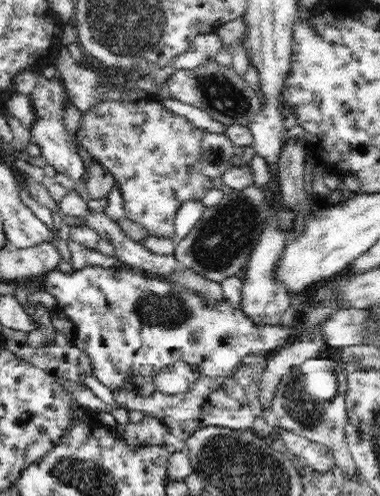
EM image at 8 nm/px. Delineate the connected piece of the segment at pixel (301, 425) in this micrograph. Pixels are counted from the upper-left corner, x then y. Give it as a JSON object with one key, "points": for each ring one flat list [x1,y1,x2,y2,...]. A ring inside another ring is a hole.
{"points":[[317,356,302,362,299,366,293,366,281,378,270,408,273,416,277,417,277,424,281,428,294,431,312,442,323,442,325,447,335,455,335,458,338,458,338,467,346,476,357,477,359,480,361,478,359,469,357,469,353,455,345,441,348,410,344,403,347,394,347,373,341,367,341,363]]}

